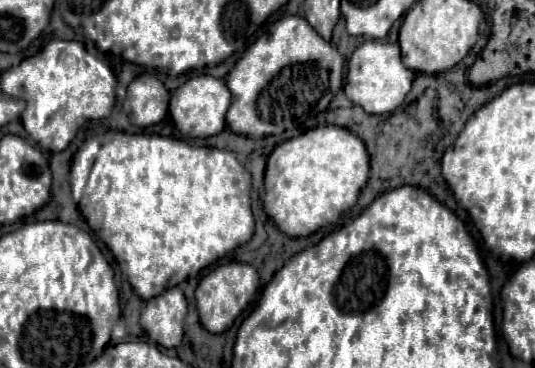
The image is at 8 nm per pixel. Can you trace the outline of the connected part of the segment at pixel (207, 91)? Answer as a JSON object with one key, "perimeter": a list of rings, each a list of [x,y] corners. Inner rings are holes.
{"perimeter":[[[203,74],[189,78],[183,86],[171,92],[169,114],[181,134],[193,138],[205,138],[219,134],[225,128],[225,112],[229,108],[229,102],[231,102],[231,94],[229,88],[225,86],[225,80]]]}

